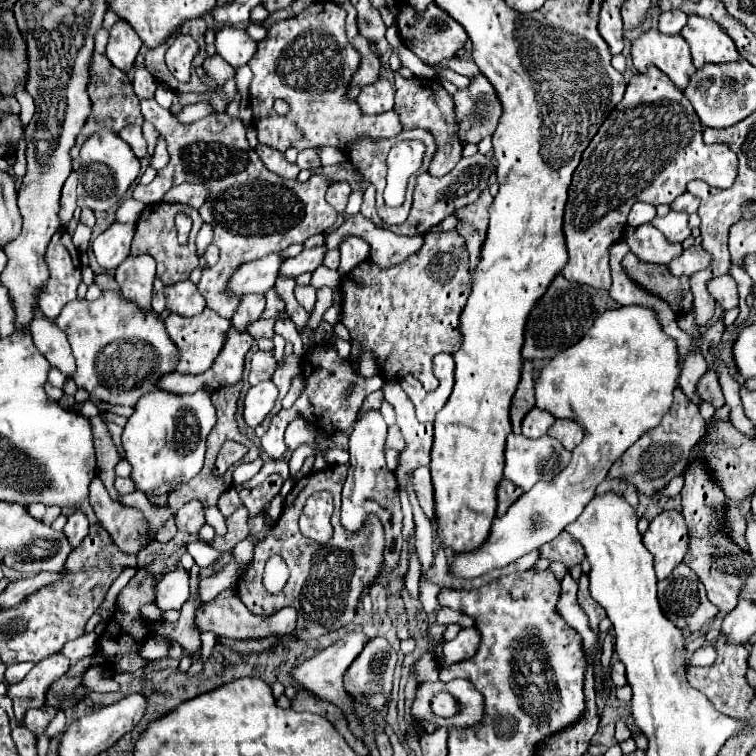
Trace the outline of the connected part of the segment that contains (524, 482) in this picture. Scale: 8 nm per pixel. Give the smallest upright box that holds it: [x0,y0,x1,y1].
[503,433,571,491]

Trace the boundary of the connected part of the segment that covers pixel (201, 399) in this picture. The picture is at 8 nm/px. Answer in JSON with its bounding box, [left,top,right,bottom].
[123,387,215,497]

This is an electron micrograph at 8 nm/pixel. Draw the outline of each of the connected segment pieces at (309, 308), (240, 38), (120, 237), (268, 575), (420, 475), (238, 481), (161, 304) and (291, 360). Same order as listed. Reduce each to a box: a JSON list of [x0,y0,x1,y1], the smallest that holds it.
[[295,285,315,315],[215,27,257,67],[93,223,135,271],[263,555,289,593],[413,467,435,519],[233,459,263,487],[151,278,166,313],[271,353,303,413]]

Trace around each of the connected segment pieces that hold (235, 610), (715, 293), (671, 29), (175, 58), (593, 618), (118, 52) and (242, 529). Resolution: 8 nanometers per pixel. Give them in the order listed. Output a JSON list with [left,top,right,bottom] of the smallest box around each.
[[195,589,295,639],[707,275,739,311],[659,11,687,35],[165,35,199,83],[579,573,607,631],[107,21,141,73],[211,507,249,551]]

